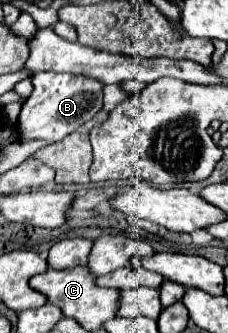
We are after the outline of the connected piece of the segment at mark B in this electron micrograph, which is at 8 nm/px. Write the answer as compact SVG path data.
M34 73L34 91L22 105L18 123L20 139L46 139L50 143L62 141L66 135L80 129L102 109L104 85L96 79L70 73Z

